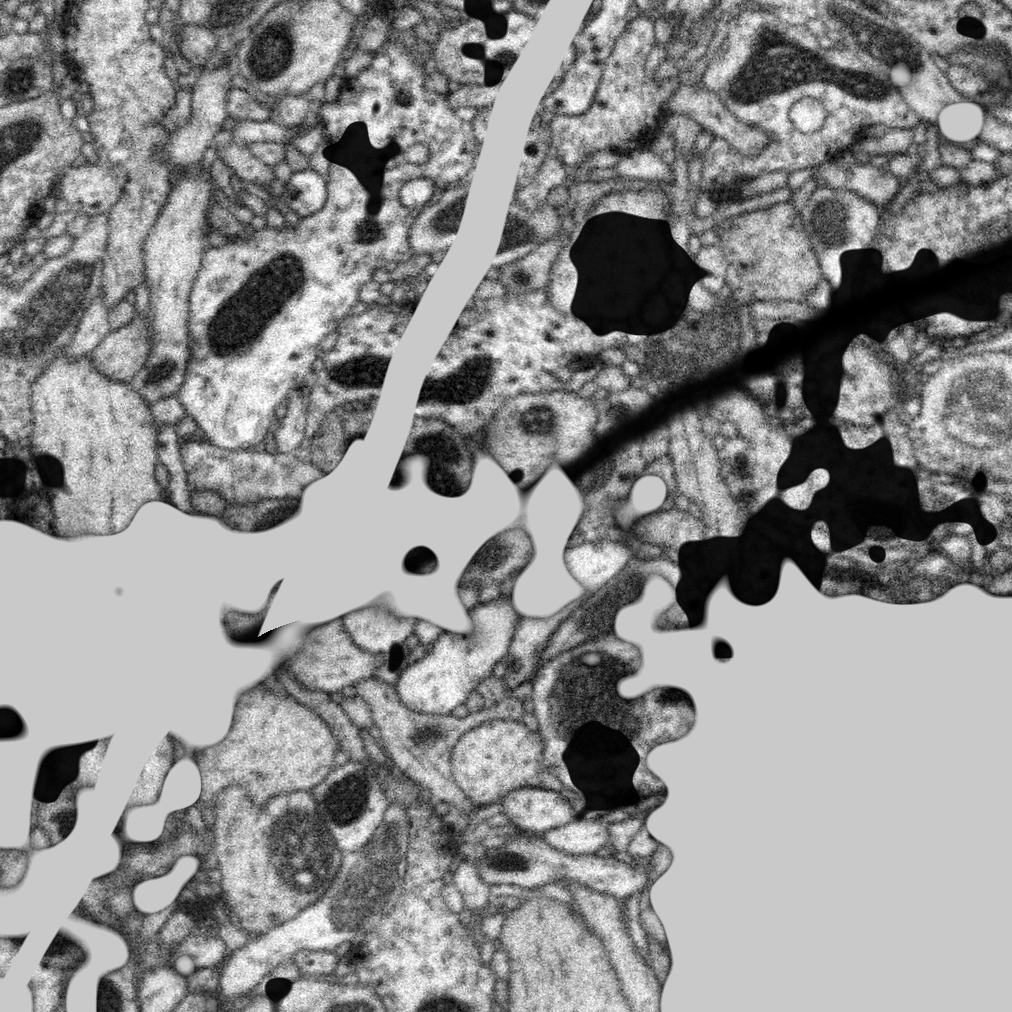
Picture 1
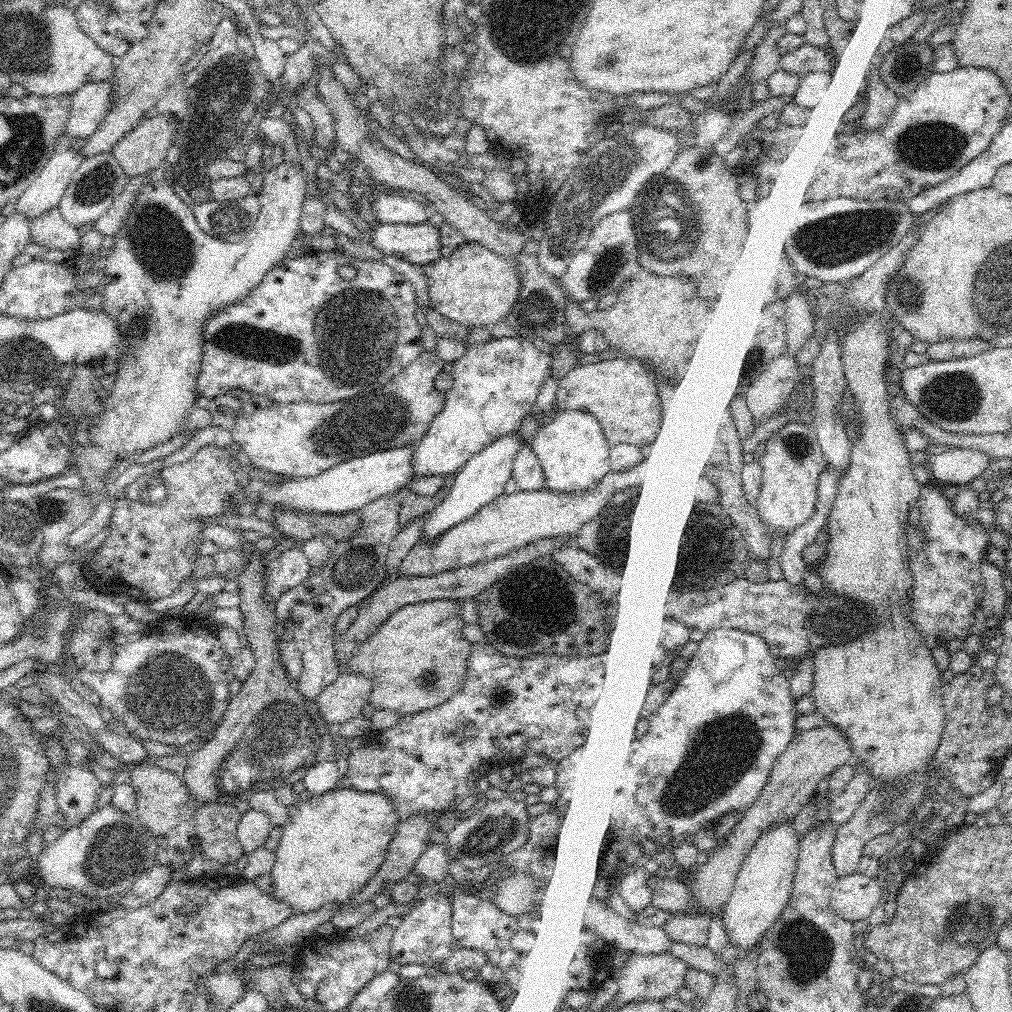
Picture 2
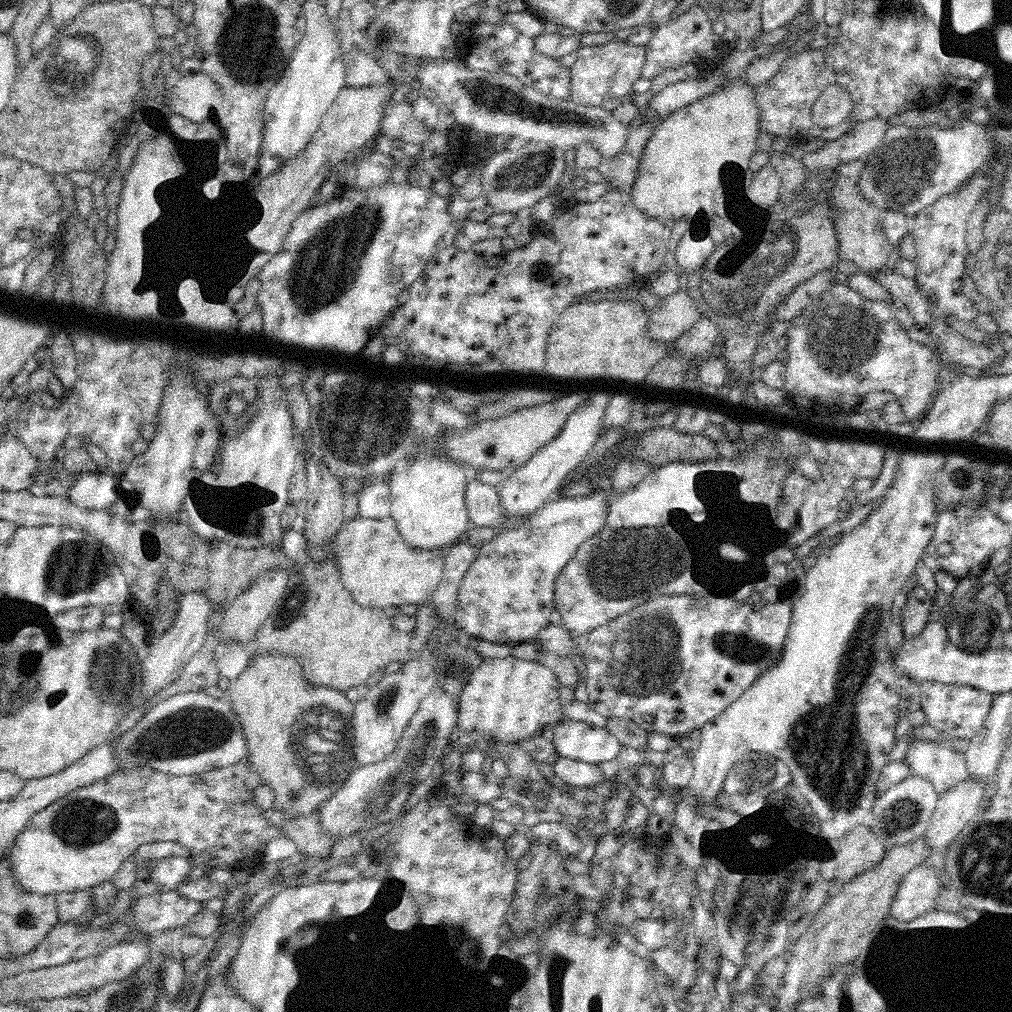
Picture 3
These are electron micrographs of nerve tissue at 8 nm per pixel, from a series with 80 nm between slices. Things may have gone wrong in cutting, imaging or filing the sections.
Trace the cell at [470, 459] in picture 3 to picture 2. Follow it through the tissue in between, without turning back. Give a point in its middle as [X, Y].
[511, 520]

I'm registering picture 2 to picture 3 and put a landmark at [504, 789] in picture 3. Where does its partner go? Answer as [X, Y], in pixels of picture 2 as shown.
[480, 190]

